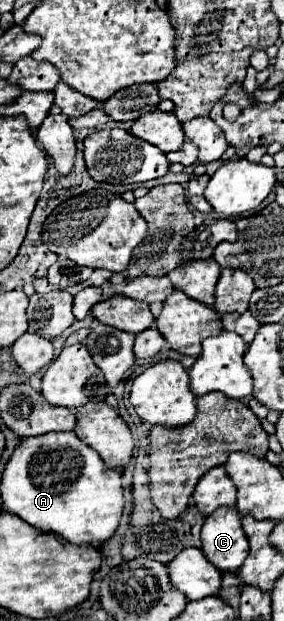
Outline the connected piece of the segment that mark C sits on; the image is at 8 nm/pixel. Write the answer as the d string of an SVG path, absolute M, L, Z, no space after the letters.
M223 506L205 518L201 542L205 558L221 572L237 572L249 552L249 544L241 528L241 516L235 508Z

